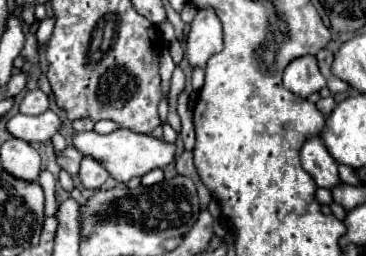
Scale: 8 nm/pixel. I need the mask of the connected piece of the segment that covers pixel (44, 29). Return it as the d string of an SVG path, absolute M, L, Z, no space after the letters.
M46 17L46 19L40 22L39 28L36 32L37 46L48 43L48 39L50 39L50 35L52 35L54 29L54 23L54 17Z

